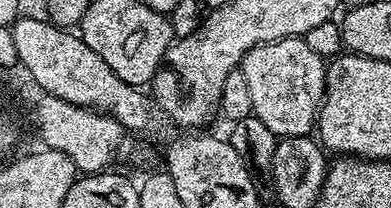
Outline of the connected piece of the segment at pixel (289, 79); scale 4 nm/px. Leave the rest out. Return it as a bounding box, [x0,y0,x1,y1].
[239,37,326,137]

